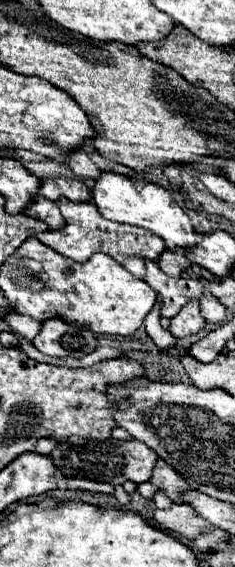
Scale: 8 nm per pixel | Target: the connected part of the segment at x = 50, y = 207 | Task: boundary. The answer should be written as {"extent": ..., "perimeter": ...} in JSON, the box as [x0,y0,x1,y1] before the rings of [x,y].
{"extent":[26,196,64,228],"perimeter":[[[36,196],[36,202],[32,202],[32,206],[26,208],[28,216],[34,216],[42,222],[46,222],[50,228],[60,228],[64,226],[64,218],[60,214],[60,208],[56,202],[46,200],[44,196]]]}

